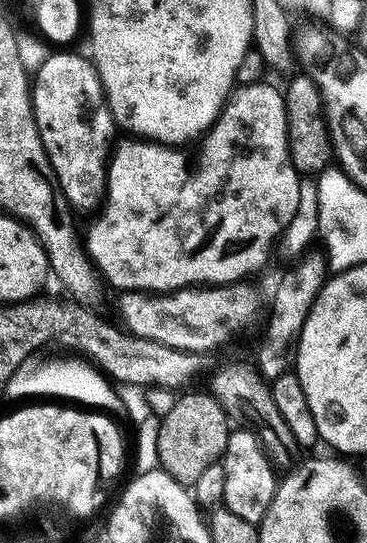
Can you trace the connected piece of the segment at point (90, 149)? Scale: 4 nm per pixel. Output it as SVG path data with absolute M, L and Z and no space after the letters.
M68 49L51 52L44 63L37 66L32 77L30 102L34 104L36 127L48 155L50 172L61 196L66 197L78 209L93 210L103 200L106 190L106 166L112 151L110 136L116 132L114 117L110 114L110 104L106 102L106 92L98 69L89 56L68 52Z

